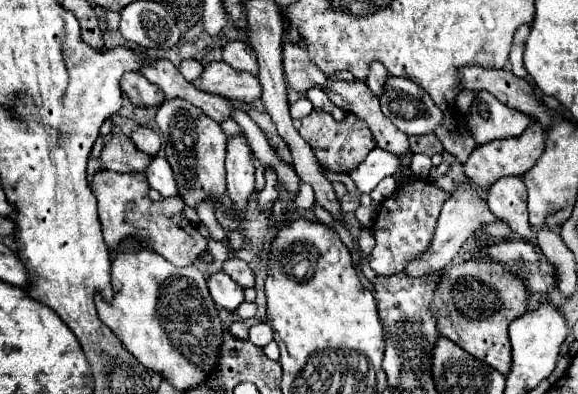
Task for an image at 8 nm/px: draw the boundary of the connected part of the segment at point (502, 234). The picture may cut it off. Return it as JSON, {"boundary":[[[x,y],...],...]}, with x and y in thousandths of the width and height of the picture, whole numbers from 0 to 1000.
{"boundary":[[[860,561],[860,566],[843,571],[843,586],[846,586],[849,602],[856,602],[856,607],[881,607],[881,602],[884,602],[884,581],[881,581],[870,561]]]}

